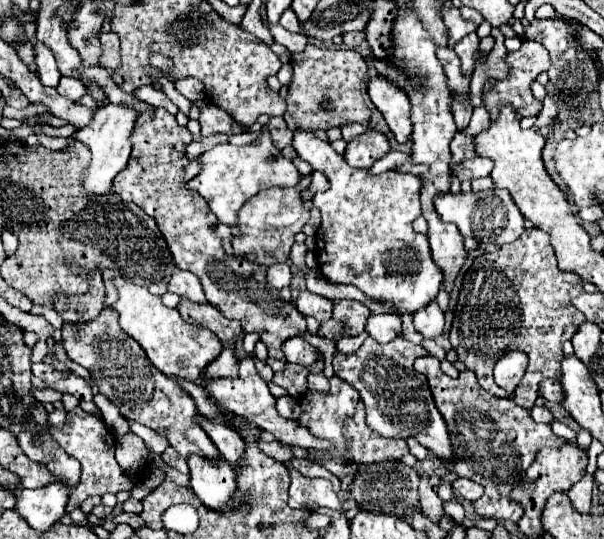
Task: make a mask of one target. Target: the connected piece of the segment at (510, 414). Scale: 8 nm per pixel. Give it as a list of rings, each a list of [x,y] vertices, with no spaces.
[[[430,356],[418,358],[414,368],[426,374],[434,402],[452,436],[456,462],[448,464],[448,470],[484,486],[484,496],[472,502],[474,510],[482,518],[518,522],[522,508],[508,498],[514,482],[522,480],[526,468],[534,462],[540,448],[562,444],[564,440],[558,438],[548,424],[534,422],[530,410],[514,404],[512,398],[496,398],[488,394],[484,388],[480,388],[472,372],[462,372],[460,378],[450,378],[440,370],[440,362]]]

